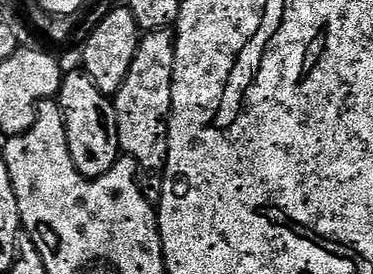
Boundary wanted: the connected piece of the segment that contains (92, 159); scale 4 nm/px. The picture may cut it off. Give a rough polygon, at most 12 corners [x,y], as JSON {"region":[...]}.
{"region":[[82,68],[57,94],[71,158],[94,179],[119,162],[114,100]]}

